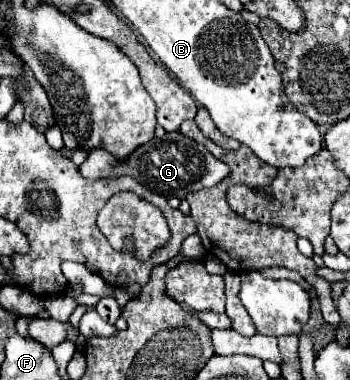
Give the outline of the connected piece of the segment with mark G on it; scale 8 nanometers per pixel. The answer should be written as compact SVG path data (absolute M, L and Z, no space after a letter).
M167 132L165 138L161 138L161 140L153 138L149 144L137 148L125 162L117 162L111 154L107 154L107 150L97 148L97 150L89 152L87 160L79 166L79 174L83 174L83 178L87 178L87 180L131 176L155 194L161 194L165 198L177 196L183 200L187 194L201 190L201 188L211 188L217 182L221 182L223 178L227 178L229 168L221 160L213 158L213 154L209 154L209 150L203 144L199 144L191 138L185 138L179 132Z

